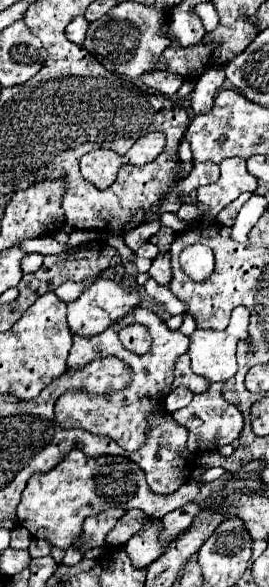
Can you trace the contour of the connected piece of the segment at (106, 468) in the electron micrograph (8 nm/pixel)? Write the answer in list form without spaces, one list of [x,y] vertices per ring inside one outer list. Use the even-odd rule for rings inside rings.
[[[73,449],[55,469],[51,469],[49,473],[35,473],[29,479],[21,495],[21,503],[17,507],[17,517],[19,523],[31,533],[31,537],[47,539],[55,547],[67,551],[81,537],[85,517],[99,515],[109,507],[119,507],[125,511],[141,509],[147,517],[163,519],[167,513],[195,501],[201,485],[219,479],[223,473],[225,473],[223,467],[213,467],[203,473],[201,481],[189,479],[183,487],[179,487],[177,493],[157,495],[149,489],[143,469],[131,459],[121,455],[101,455],[93,459],[79,449]],[[39,529],[47,529],[47,531],[39,531]]]

